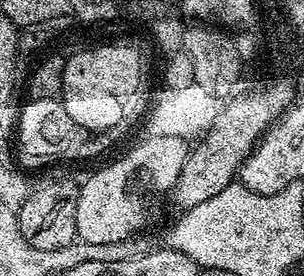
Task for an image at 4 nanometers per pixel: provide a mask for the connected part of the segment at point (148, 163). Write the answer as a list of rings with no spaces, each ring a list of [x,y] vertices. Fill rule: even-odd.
[[[168,136],[160,141],[148,142],[141,149],[129,146],[122,158],[107,163],[86,182],[82,181],[75,212],[77,238],[89,246],[113,246],[116,242],[127,241],[129,234],[140,235],[145,230],[149,205],[160,194],[168,195],[177,185],[187,157],[181,148],[183,143],[175,136]]]

